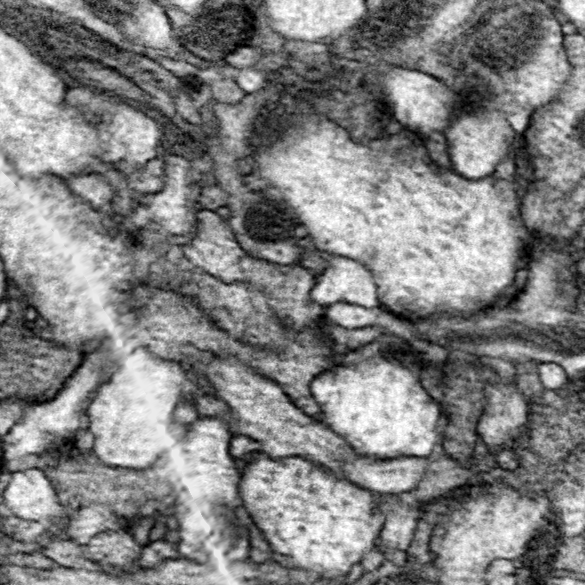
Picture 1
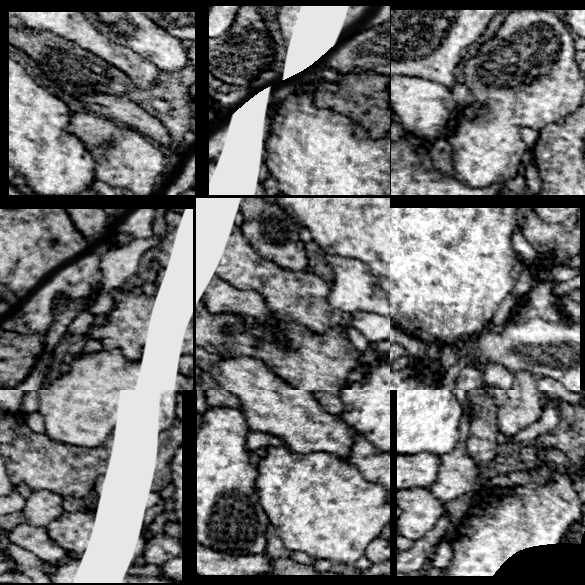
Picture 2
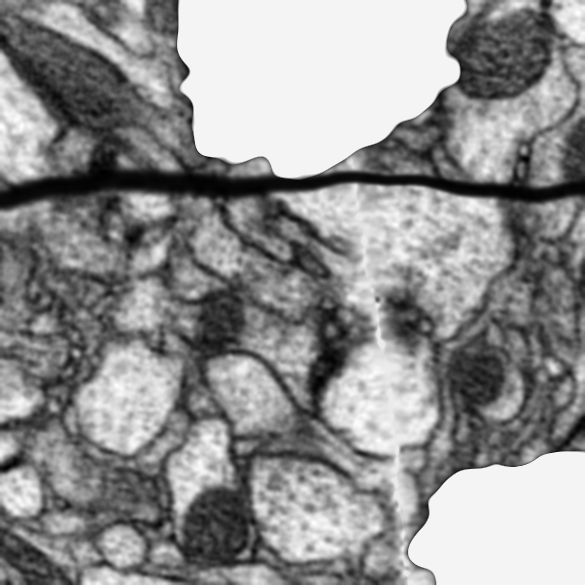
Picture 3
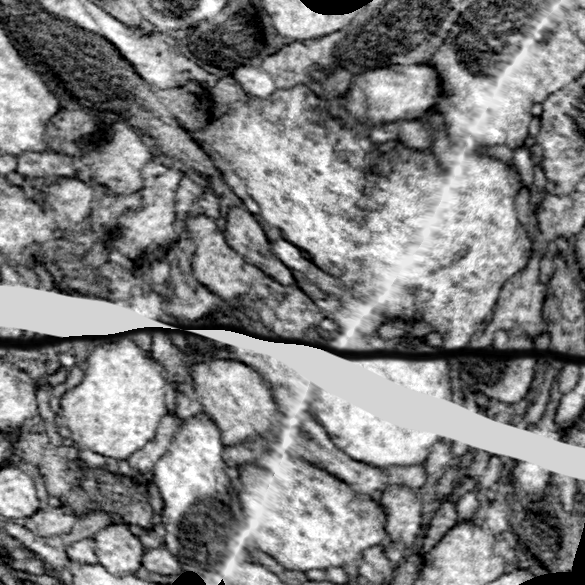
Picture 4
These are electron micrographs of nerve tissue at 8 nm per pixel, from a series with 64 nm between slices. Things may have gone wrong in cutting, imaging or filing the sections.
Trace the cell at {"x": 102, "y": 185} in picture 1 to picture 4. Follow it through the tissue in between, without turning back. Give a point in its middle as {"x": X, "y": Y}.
{"x": 72, "y": 201}

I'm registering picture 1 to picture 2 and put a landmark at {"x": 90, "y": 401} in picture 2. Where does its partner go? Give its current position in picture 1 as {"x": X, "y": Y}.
{"x": 140, "y": 421}

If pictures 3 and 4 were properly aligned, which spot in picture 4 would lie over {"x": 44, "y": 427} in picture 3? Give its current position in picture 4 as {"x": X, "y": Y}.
{"x": 36, "y": 431}

